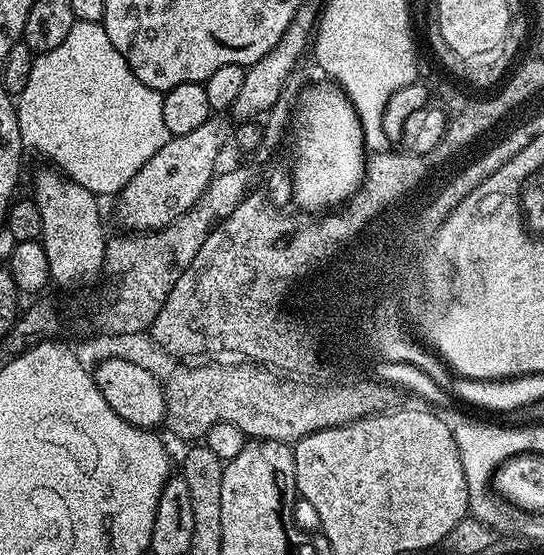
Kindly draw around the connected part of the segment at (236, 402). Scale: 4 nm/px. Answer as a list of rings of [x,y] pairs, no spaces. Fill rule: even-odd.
[[[249,367],[235,370],[182,370],[179,374],[168,375],[164,383],[166,413],[163,426],[168,427],[169,433],[180,439],[200,441],[210,429],[210,425],[229,423],[238,425],[238,429],[242,429],[245,436],[294,445],[302,437],[326,427],[341,427],[368,415],[384,415],[387,411],[401,410],[400,398],[400,388],[389,383],[379,383],[375,377],[352,377],[352,387],[304,387],[304,383],[276,383],[272,375],[251,372]]]

